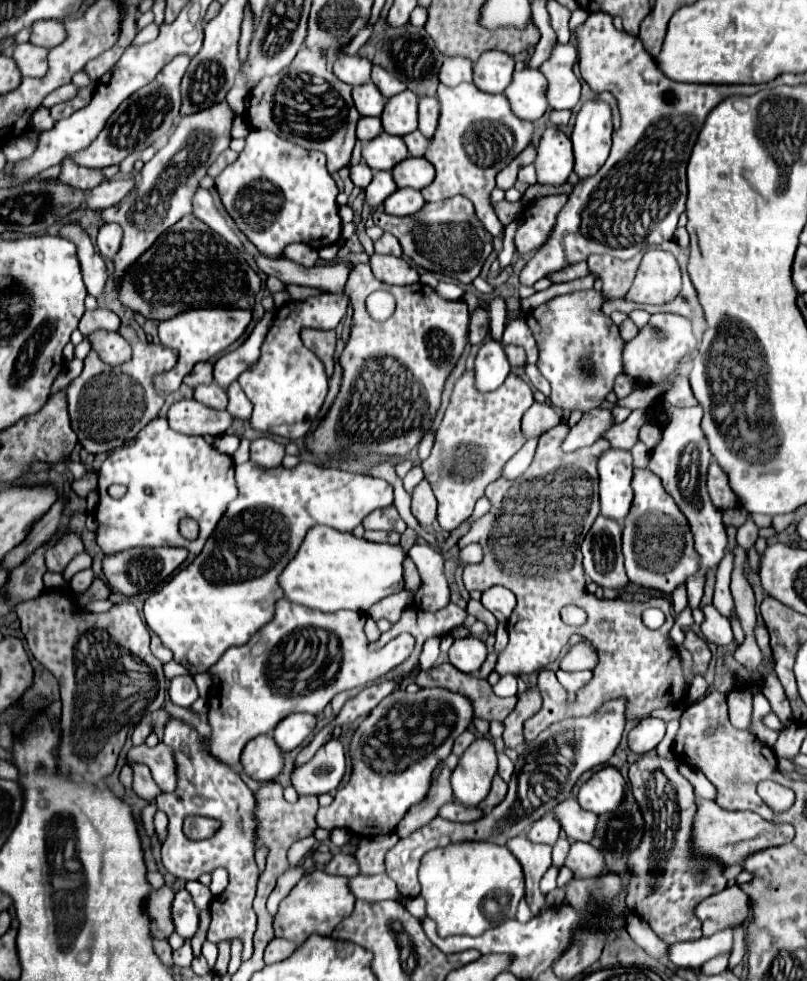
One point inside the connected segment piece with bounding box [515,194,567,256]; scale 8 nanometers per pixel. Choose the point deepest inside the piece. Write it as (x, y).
(538, 220)

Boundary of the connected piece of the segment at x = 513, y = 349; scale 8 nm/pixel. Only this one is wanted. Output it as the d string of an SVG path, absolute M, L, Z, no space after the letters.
M505 346L505 354L509 358L509 364L513 368L519 368L525 364L525 350L519 346Z

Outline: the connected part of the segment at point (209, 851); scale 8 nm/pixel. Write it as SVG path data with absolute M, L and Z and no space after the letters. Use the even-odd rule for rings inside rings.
M169 718L165 724L163 742L175 750L179 786L171 794L159 794L157 806L169 816L169 832L161 848L163 866L173 876L198 880L203 873L210 873L214 866L223 866L229 872L227 890L211 902L211 926L207 932L209 942L243 942L241 960L249 960L253 954L253 932L257 917L251 908L259 880L259 868L255 864L255 796L241 776L227 764L219 762L205 744L205 738L187 722ZM189 814L207 816L221 822L221 828L205 840L191 840L183 834L183 820Z

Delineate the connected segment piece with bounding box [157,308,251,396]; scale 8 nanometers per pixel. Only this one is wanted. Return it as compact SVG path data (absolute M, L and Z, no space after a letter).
M189 310L183 314L177 314L171 320L165 320L159 324L159 340L163 346L171 348L177 352L177 364L173 370L159 374L157 378L157 390L163 396L169 396L177 392L183 384L183 378L193 370L193 366L201 360L209 360L223 350L227 350L247 328L251 322L251 312L249 310Z

